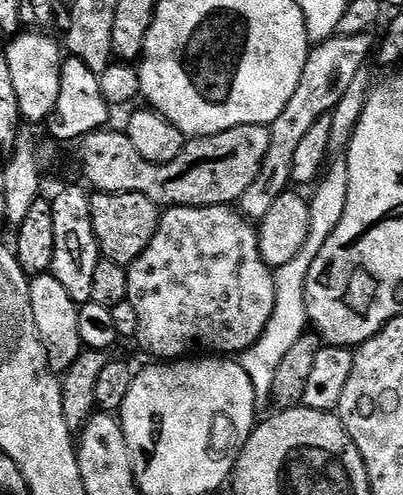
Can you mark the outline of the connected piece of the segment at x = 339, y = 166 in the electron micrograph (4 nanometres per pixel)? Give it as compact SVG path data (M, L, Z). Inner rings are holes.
M344 155L330 161L328 168L324 171L322 178L316 185L314 196L310 197L310 228L309 236L306 238L305 246L297 257L285 266L274 269L274 312L266 324L258 342L244 351L239 358L246 374L250 376L253 384L256 405L263 406L270 401L274 375L278 365L285 358L286 351L297 342L307 331L309 321L307 319L307 307L304 300L304 283L307 281L309 267L316 261L317 254L321 252L325 242L337 228L341 217L345 212L345 203L349 192L348 162Z

